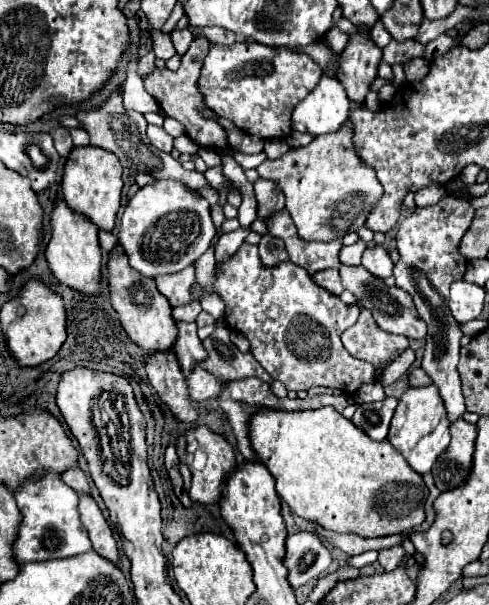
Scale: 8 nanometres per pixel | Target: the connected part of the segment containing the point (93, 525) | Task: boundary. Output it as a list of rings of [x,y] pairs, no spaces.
[[[79,495],[79,513],[81,513],[81,521],[89,533],[89,539],[93,543],[93,551],[99,553],[103,559],[117,565],[119,563],[117,543],[113,539],[109,523],[105,521],[99,505],[95,503],[95,499],[91,495]]]

